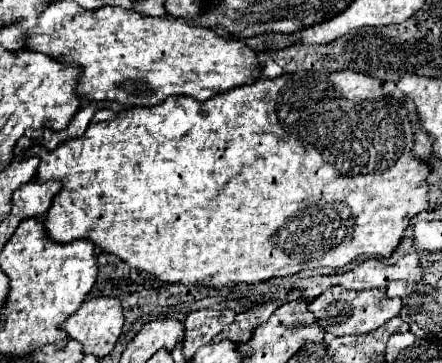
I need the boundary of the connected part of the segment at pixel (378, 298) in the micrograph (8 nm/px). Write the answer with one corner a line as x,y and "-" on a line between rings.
332,286
308,304
308,310
316,316
316,322
326,332
332,332
334,336
368,334
368,332
384,326
390,318
398,316
401,309
401,298
388,298
386,290
382,290
382,288
376,288
376,290
346,290
342,286

